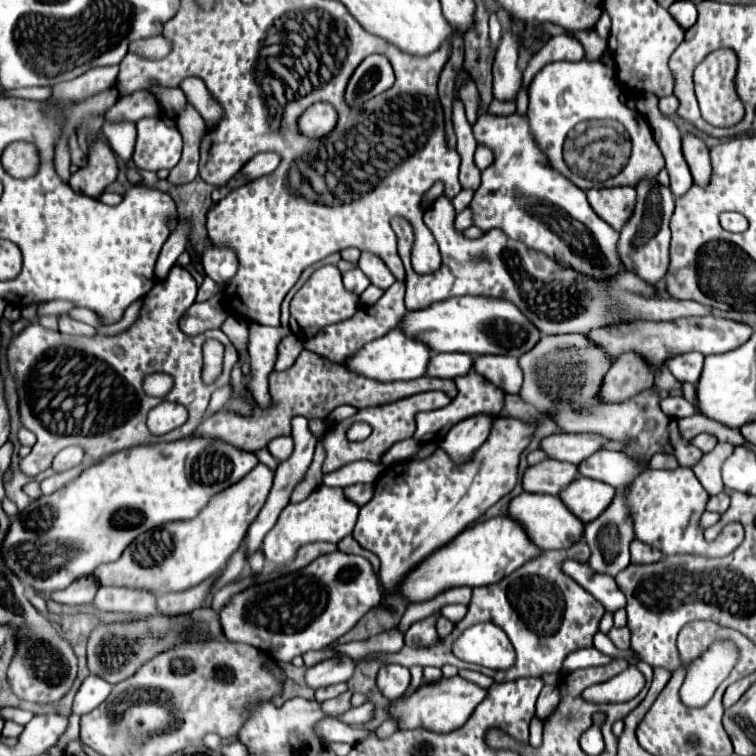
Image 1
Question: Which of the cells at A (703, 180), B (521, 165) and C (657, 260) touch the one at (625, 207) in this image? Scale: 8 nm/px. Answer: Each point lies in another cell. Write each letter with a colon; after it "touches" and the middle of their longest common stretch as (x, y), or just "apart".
A: apart
B: touches (599, 215)
C: touches (633, 209)

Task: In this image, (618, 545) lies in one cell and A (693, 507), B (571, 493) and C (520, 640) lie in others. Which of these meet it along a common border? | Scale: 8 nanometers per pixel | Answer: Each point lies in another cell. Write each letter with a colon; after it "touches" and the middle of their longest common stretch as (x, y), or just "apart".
A: touches (629, 513)
B: touches (603, 510)
C: touches (589, 548)

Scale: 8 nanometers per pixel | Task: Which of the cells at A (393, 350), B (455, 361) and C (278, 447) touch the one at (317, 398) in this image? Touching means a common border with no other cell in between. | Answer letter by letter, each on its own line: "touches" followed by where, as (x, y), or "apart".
A: touches (376, 379)
B: touches (438, 377)
C: touches (278, 437)

